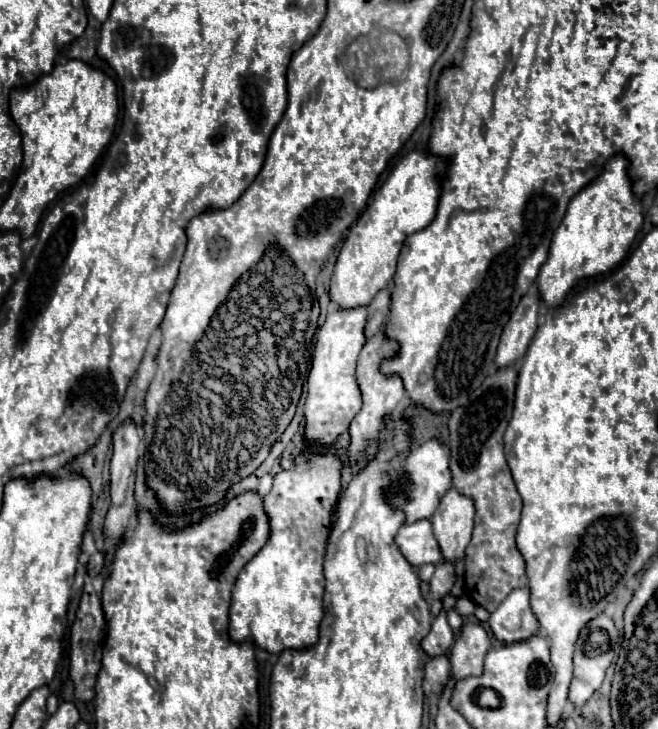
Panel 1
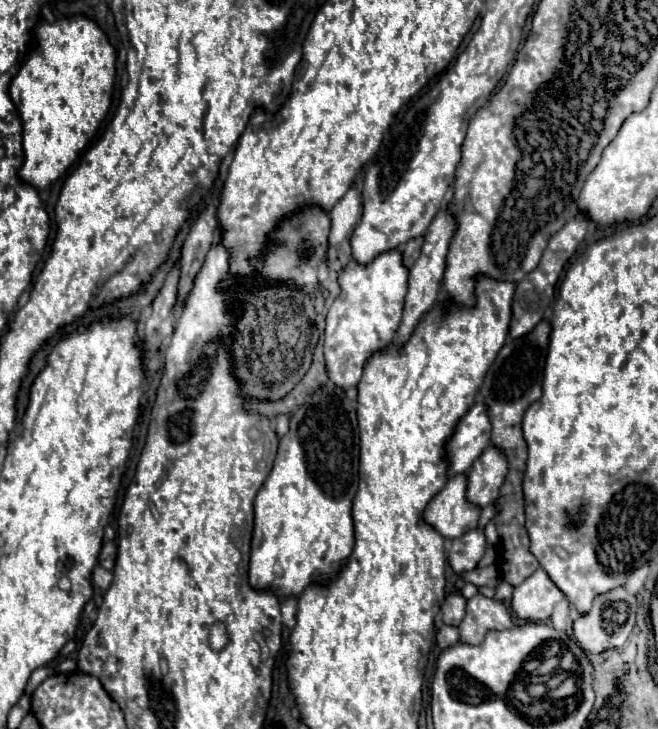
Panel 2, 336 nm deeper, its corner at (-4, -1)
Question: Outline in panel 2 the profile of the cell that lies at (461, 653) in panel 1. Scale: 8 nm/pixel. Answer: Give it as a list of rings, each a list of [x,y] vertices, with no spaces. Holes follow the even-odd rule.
[[[475,594],[467,602],[465,618],[459,624],[461,642],[481,644],[483,636],[489,630],[505,630],[513,626],[513,618],[505,602],[495,598],[485,598],[483,594]]]

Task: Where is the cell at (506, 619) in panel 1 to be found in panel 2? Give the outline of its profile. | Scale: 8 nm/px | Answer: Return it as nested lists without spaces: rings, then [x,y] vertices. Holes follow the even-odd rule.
[[[537,568],[523,584],[519,584],[511,598],[511,610],[531,622],[545,622],[551,618],[555,604],[565,600],[565,594],[555,586],[543,568]]]

